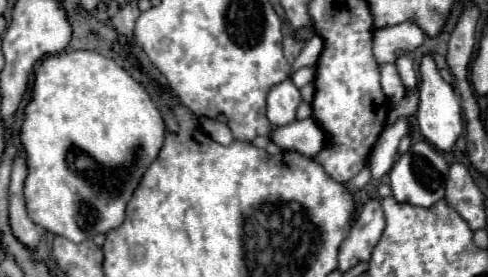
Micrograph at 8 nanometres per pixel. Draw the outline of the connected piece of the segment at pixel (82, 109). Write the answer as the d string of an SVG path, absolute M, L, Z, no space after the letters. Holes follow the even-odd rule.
M71 51L51 55L37 67L19 139L27 163L25 201L31 219L55 235L81 243L123 223L125 207L143 171L153 163L163 145L165 121L143 85L113 59L95 51ZM105 175L111 177L109 185L103 183Z

